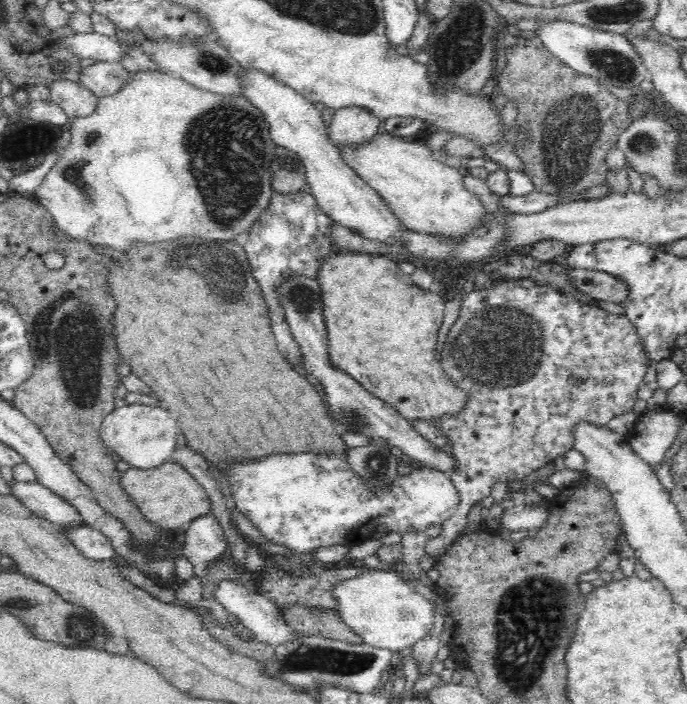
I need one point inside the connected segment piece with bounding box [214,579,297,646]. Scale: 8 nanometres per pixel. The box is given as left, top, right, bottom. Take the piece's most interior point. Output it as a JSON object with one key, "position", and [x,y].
{"position":[258,614]}

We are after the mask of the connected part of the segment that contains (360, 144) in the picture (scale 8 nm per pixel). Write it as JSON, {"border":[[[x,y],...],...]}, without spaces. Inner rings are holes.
{"border":[[[360,106],[335,110],[327,131],[341,151],[366,147],[380,130],[380,119]]]}

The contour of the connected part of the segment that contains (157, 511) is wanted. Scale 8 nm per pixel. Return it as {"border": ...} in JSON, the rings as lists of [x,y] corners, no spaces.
{"border":[[[175,460],[163,462],[160,466],[146,470],[132,467],[122,474],[120,483],[132,495],[134,503],[140,507],[140,511],[146,515],[146,519],[167,530],[174,530],[183,524],[190,525],[196,518],[211,514],[211,500],[206,489],[186,470],[186,467]]]}

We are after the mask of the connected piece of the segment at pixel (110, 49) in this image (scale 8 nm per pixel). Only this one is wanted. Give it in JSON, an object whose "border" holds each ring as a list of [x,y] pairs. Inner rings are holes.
{"border":[[[96,31],[91,33],[76,33],[66,36],[64,43],[78,53],[80,58],[90,58],[96,61],[122,62],[124,60],[124,48],[117,38],[110,38]]]}

